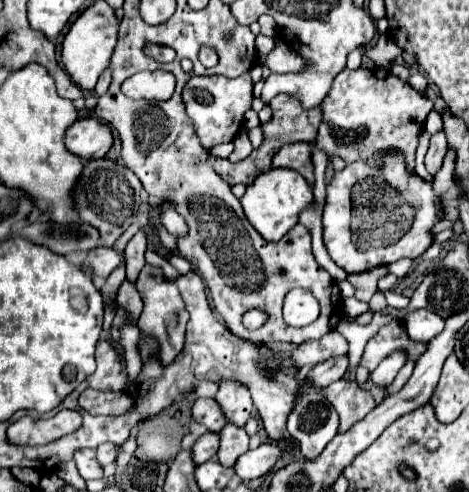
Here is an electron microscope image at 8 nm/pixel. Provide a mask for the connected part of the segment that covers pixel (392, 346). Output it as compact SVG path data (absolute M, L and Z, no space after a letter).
M392 319L388 325L380 327L378 333L366 343L362 355L362 367L374 371L382 359L392 355L394 351L406 351L406 359L414 361L418 355L426 351L426 343L410 341L404 325L398 319Z

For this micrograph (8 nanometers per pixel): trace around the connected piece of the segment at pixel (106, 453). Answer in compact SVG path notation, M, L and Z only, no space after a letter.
M106 443L106 445L100 445L100 447L96 449L96 459L98 459L100 467L106 467L106 465L114 463L114 461L118 459L120 451L122 451L122 449L118 449L116 445L110 445L110 443Z

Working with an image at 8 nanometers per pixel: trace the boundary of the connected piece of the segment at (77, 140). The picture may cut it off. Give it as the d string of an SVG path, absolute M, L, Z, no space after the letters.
M84 117L70 125L64 143L82 159L102 159L112 147L112 131L104 121L96 117Z

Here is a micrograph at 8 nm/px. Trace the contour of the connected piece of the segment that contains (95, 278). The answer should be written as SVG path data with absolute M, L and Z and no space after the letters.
M96 247L88 253L82 267L88 267L92 271L92 282L97 289L101 289L108 275L122 263L124 263L124 255L120 255L116 249Z

